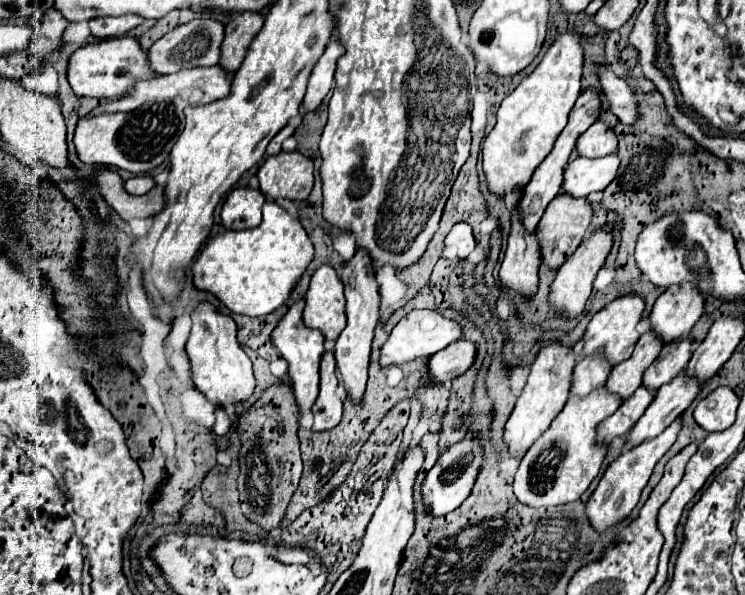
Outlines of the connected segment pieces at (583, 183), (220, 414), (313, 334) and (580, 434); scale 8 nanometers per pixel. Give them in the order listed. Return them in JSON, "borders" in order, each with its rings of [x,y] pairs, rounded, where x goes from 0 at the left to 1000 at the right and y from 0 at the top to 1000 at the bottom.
{"borders":[[[[830,261],[808,267],[773,264],[757,281],[754,324],[768,331],[789,331],[797,321],[808,321],[830,287]]],[[[290,687],[290,711],[287,711],[287,728],[290,731],[303,731],[309,724],[309,701],[303,687]]],[[[395,509],[389,516],[389,523],[379,533],[379,539],[373,543],[373,550],[365,556],[365,576],[368,583],[376,590],[376,597],[387,607],[389,613],[389,640],[392,640],[392,657],[397,667],[397,681],[400,681],[400,704],[408,701],[411,694],[419,691],[419,681],[424,677],[427,667],[427,654],[430,654],[430,600],[435,593],[435,566],[432,560],[413,553],[405,543],[405,516],[408,509]]],[[[811,650],[792,661],[792,667],[765,667],[738,721],[709,755],[690,802],[690,829],[698,845],[709,852],[757,849],[779,839],[795,805],[803,798],[813,755],[797,748],[797,728],[805,708],[819,701],[830,684],[832,671],[816,661]]]]}

